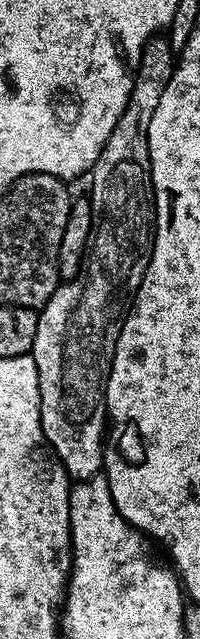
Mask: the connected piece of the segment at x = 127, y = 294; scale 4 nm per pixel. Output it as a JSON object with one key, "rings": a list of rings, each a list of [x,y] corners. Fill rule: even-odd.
{"rings":[[[158,34],[154,36],[153,39],[147,41],[143,54],[141,55],[141,61],[137,67],[137,73],[133,79],[133,85],[131,86],[131,98],[127,98],[127,106],[123,110],[119,122],[115,122],[115,130],[111,130],[111,138],[107,138],[107,142],[103,146],[103,150],[97,159],[97,164],[94,166],[91,173],[91,179],[93,179],[93,196],[91,195],[91,203],[93,205],[93,229],[89,235],[89,246],[81,266],[81,271],[78,272],[72,280],[58,283],[55,294],[51,294],[51,298],[45,304],[44,308],[40,309],[37,318],[35,342],[33,343],[31,355],[35,362],[35,370],[39,374],[39,402],[41,403],[41,425],[43,426],[43,434],[45,435],[45,443],[49,445],[53,455],[60,460],[65,468],[65,473],[77,482],[92,480],[94,476],[102,471],[105,463],[105,443],[107,440],[105,391],[107,390],[107,382],[109,381],[109,371],[113,365],[113,355],[115,354],[117,339],[121,333],[121,323],[125,321],[125,313],[129,311],[133,303],[133,296],[137,292],[139,282],[143,278],[143,274],[149,265],[149,256],[153,252],[153,234],[157,222],[157,205],[153,199],[153,179],[151,178],[147,130],[151,126],[151,118],[155,118],[155,110],[159,107],[159,98],[163,94],[163,90],[167,90],[167,82],[171,82],[174,63],[175,50],[169,45],[169,41],[164,35]]]}

